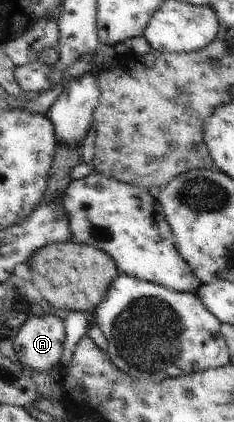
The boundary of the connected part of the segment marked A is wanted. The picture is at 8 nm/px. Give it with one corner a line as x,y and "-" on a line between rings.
64,314
34,315
17,338
16,352
27,370
51,372
61,365
67,338

